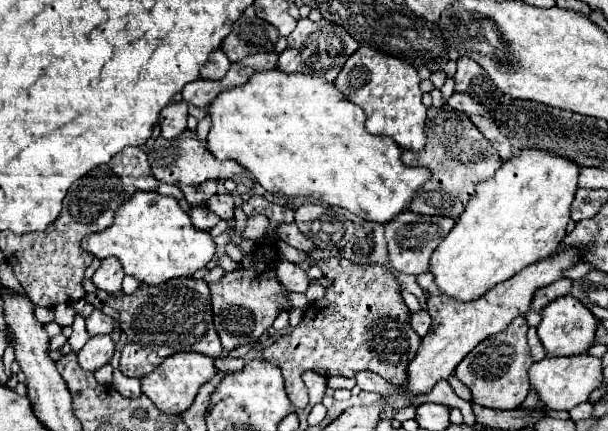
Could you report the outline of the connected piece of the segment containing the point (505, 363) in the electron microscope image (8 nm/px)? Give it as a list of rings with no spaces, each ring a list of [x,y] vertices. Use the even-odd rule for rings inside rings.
[[[516,317],[502,333],[484,339],[460,361],[460,365],[456,367],[456,377],[472,391],[472,403],[500,411],[518,409],[522,405],[530,391],[528,369],[534,365],[526,331],[526,319]]]

